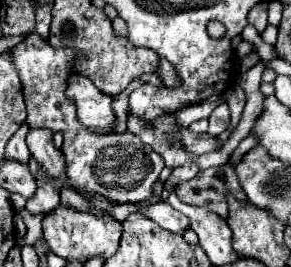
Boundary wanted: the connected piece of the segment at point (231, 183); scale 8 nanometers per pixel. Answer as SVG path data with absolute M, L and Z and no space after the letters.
M225 164L219 168L207 168L197 172L195 178L179 184L175 188L175 194L179 196L181 202L193 204L193 206L203 206L221 218L227 216L227 202L225 194L231 192L239 200L247 200L245 192L239 186L235 168Z

